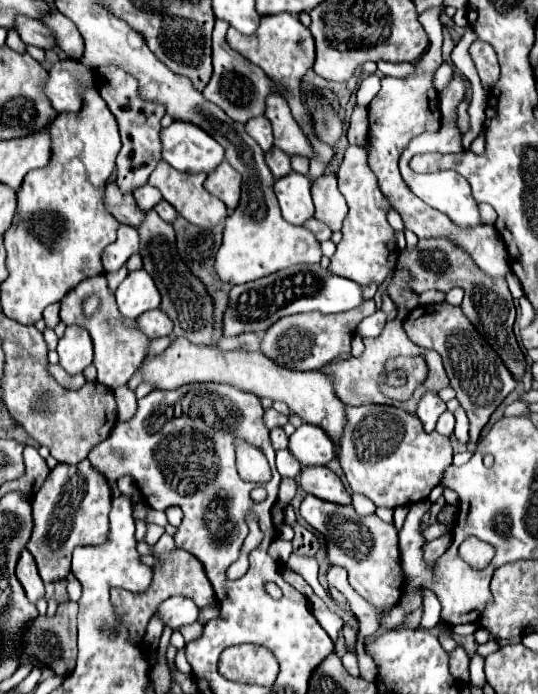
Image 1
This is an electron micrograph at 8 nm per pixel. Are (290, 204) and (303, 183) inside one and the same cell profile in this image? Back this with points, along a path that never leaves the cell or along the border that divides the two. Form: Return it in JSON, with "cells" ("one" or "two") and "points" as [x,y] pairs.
{"cells":"one","points":[[294,194]]}

